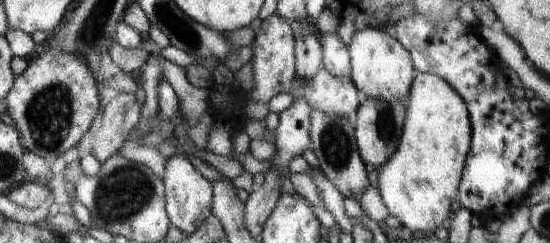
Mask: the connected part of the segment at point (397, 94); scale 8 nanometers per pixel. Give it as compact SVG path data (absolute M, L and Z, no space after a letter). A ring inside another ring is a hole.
M365 27L355 31L348 46L351 63L350 79L353 85L363 91L367 98L385 99L385 101L407 102L413 82L413 71L410 54L401 43L379 27Z

